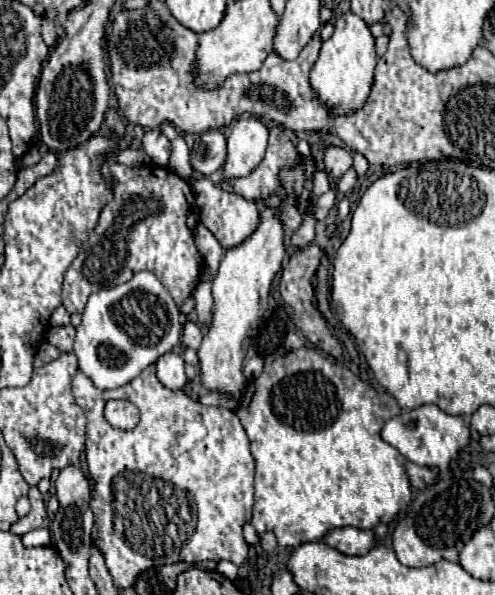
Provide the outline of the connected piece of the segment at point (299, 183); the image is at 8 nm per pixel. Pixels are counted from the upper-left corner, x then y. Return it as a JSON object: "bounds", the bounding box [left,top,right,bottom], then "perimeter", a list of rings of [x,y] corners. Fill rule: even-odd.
{"bounds":[199,156,317,400],"perimeter":[[[299,156],[297,166],[281,168],[279,182],[281,188],[269,194],[265,198],[265,208],[259,218],[259,226],[255,232],[245,238],[239,246],[227,248],[223,252],[217,276],[213,280],[213,314],[211,314],[211,326],[205,334],[201,348],[199,348],[199,380],[205,390],[217,392],[221,396],[229,396],[233,400],[241,400],[247,378],[243,374],[243,360],[249,348],[251,332],[259,326],[261,316],[267,310],[269,290],[275,274],[281,268],[281,262],[285,258],[285,232],[281,222],[281,206],[287,198],[295,200],[295,206],[305,208],[311,188],[313,188],[313,174],[317,166],[311,156]]]}

